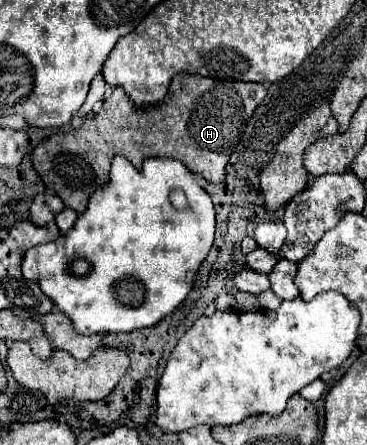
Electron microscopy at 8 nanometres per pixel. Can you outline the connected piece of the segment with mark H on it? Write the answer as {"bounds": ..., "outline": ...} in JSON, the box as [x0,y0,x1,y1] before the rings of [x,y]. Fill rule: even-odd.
{"bounds":[32,73,266,213],"outline":[[[180,73],[172,79],[170,93],[160,105],[142,109],[122,97],[122,101],[96,113],[90,119],[90,127],[44,139],[34,149],[32,161],[46,187],[60,195],[64,205],[76,213],[82,213],[90,195],[108,183],[110,163],[116,155],[126,157],[136,169],[148,157],[174,157],[206,181],[222,183],[226,163],[242,139],[248,119],[264,97],[266,89],[260,83],[198,79],[198,75]]]}

